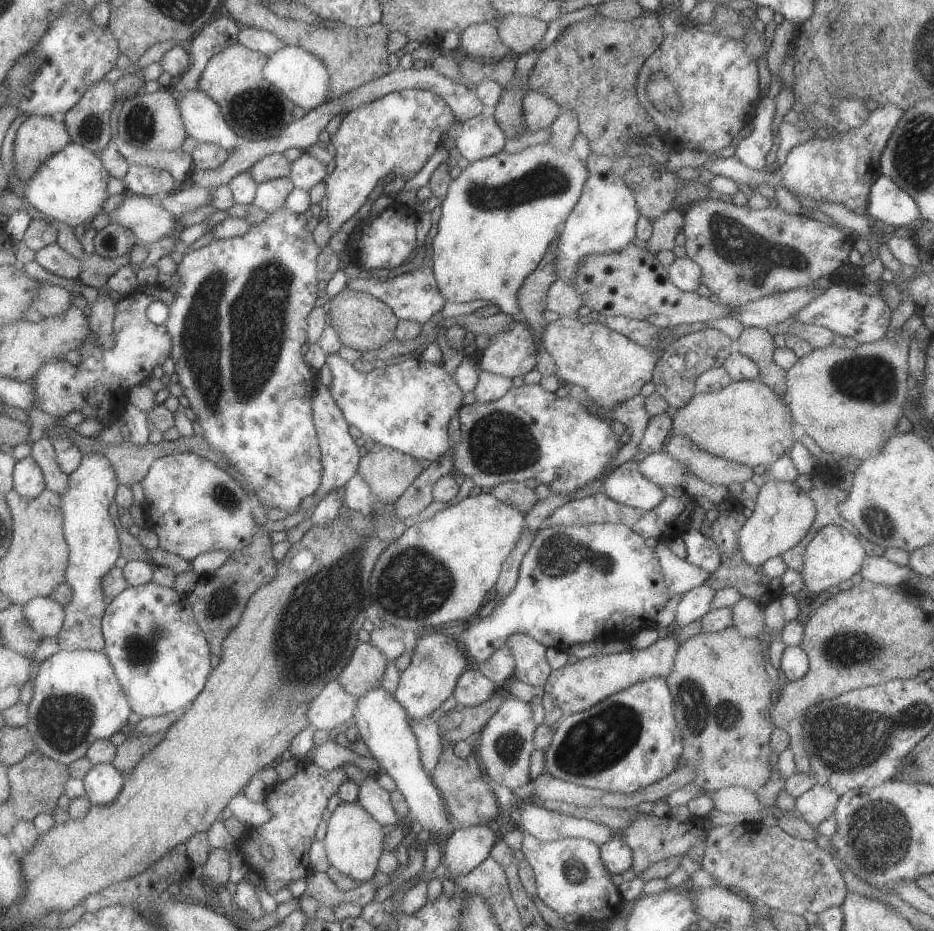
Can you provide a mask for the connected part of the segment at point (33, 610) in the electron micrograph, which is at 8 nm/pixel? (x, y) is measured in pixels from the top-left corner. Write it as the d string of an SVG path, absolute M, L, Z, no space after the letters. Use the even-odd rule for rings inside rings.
M50 596L35 597L22 608L27 624L37 634L41 634L43 638L59 634L64 619L63 605L59 602L55 602Z

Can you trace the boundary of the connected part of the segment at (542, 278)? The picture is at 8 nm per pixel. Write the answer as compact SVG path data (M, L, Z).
M557 236L550 242L547 252L539 264L524 278L523 284L516 294L517 304L529 326L533 328L533 336L541 339L545 326L543 311L546 304L547 288L557 280L555 274L555 254L557 254Z

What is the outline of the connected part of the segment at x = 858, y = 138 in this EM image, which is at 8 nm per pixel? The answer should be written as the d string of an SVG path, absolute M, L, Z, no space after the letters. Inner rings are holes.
M893 103L878 105L869 113L861 126L849 127L849 130L840 133L837 139L832 136L821 139L817 136L803 144L795 144L786 154L785 161L778 165L772 174L751 169L733 156L710 157L703 168L709 170L711 174L730 178L738 185L744 184L754 188L761 180L771 185L776 181L779 186L783 186L794 196L809 197L816 202L823 202L823 200L835 202L835 204L842 204L855 214L866 215L869 189L880 175L878 169L880 154L901 116L903 116L903 110Z

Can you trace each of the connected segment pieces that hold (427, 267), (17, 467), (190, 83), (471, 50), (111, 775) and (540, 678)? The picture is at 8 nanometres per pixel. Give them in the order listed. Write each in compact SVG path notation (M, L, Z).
M429 251L428 255L424 256L421 262L422 266L420 267L385 280L379 280L375 277L351 279L346 281L346 288L365 292L374 296L377 300L381 300L383 304L391 308L398 320L412 320L413 322L423 324L427 322L433 314L439 311L441 312L441 308L443 308L443 304L446 300L443 300L443 297L437 290L437 285L435 284L431 270Z
M27 455L15 461L12 470L12 489L23 498L37 498L45 489L45 479L39 465Z
M221 14L195 34L188 53L189 70L169 86L174 99L187 90L198 88L197 82L206 62L213 55L235 44L239 31L240 26L229 14Z
M475 23L459 33L459 44L467 56L482 61L491 61L507 56L508 48L499 38L496 23Z
M111 763L95 764L82 778L85 796L93 806L109 806L121 792L124 779Z
M521 632L509 634L504 644L513 654L515 662L513 679L529 686L543 686L551 674L551 668L545 658L546 647Z

